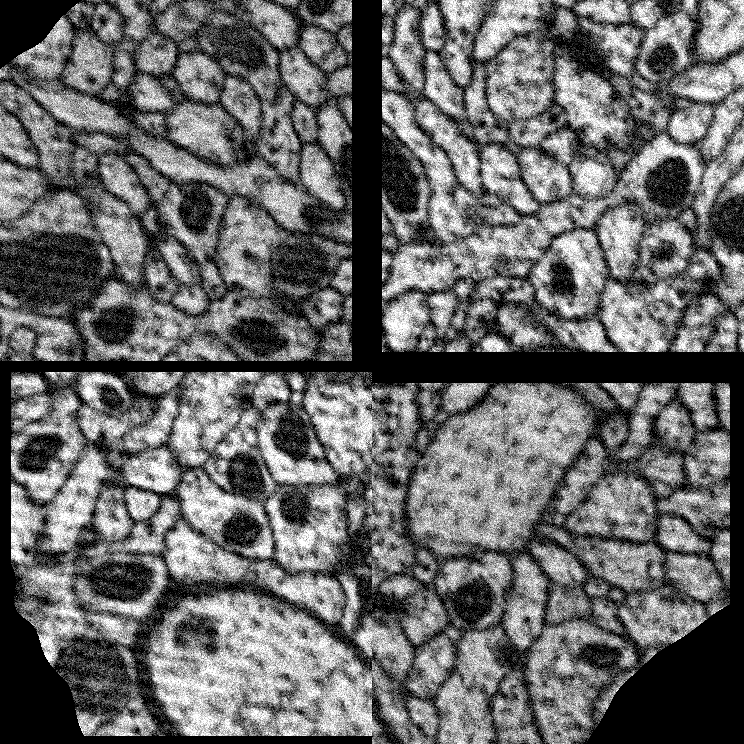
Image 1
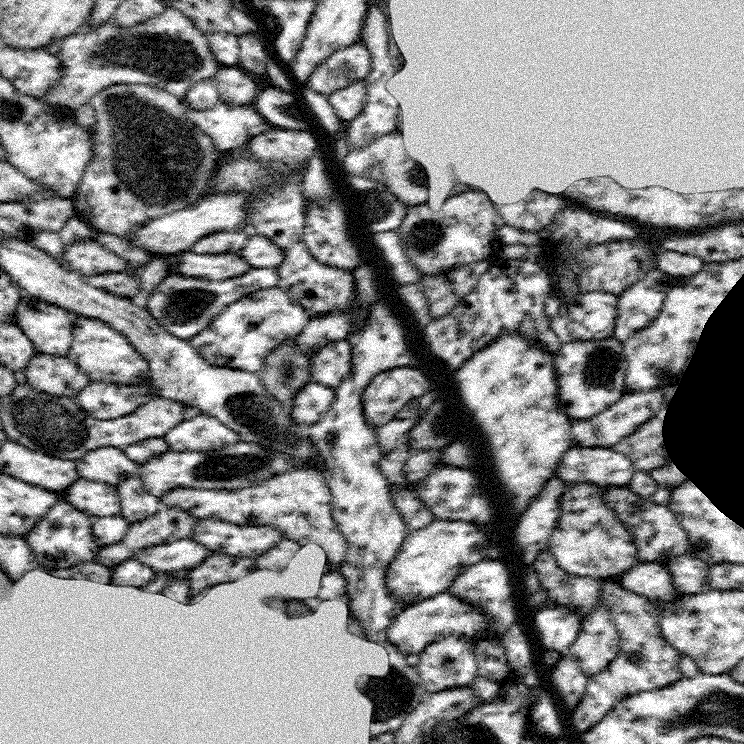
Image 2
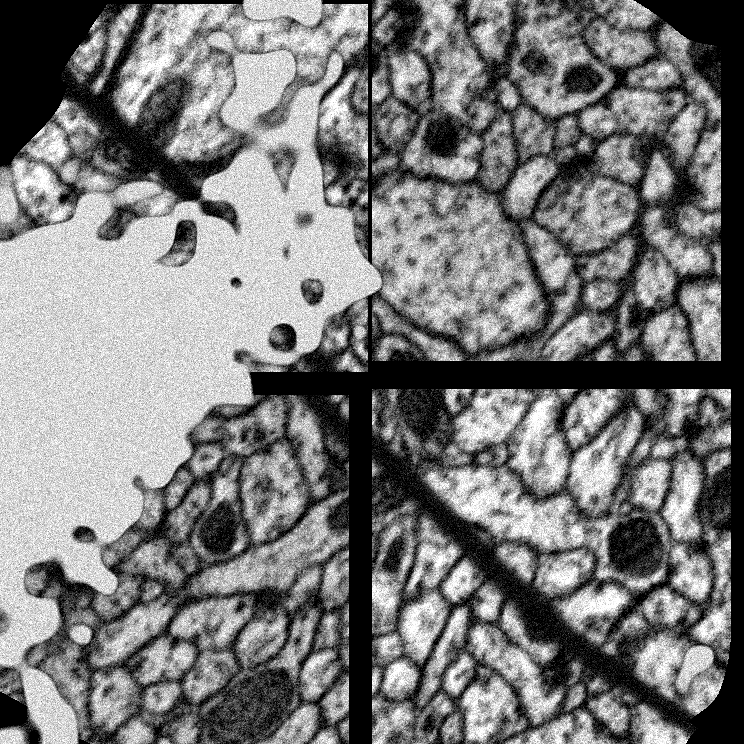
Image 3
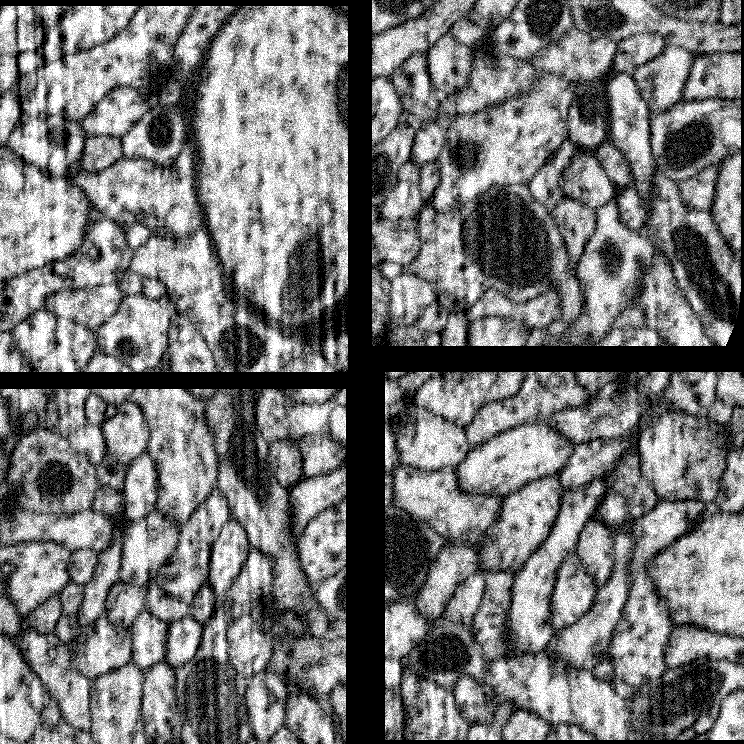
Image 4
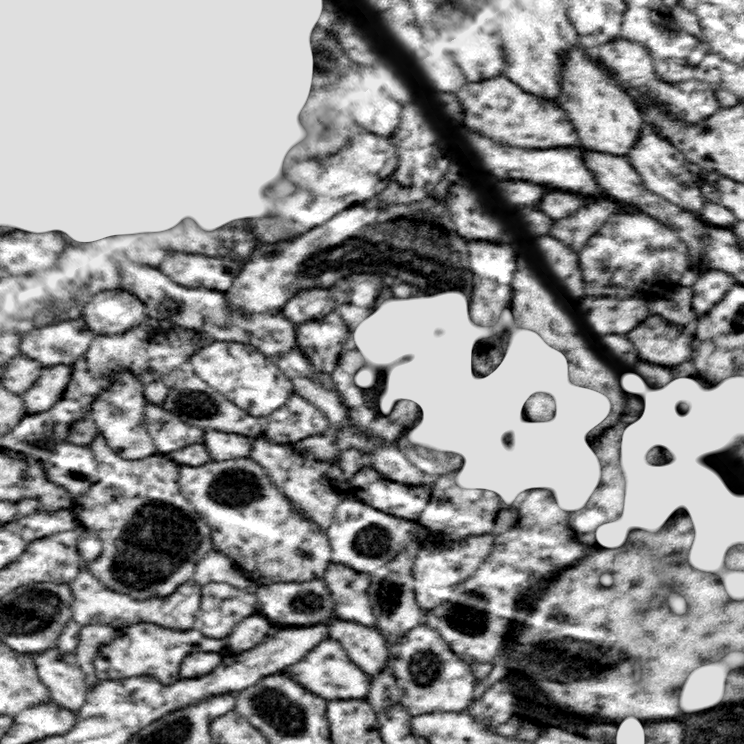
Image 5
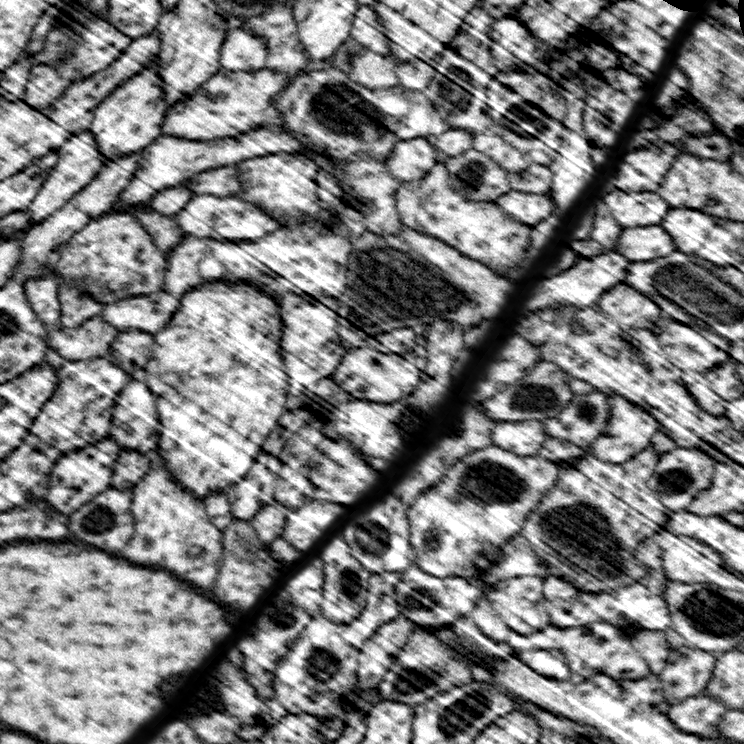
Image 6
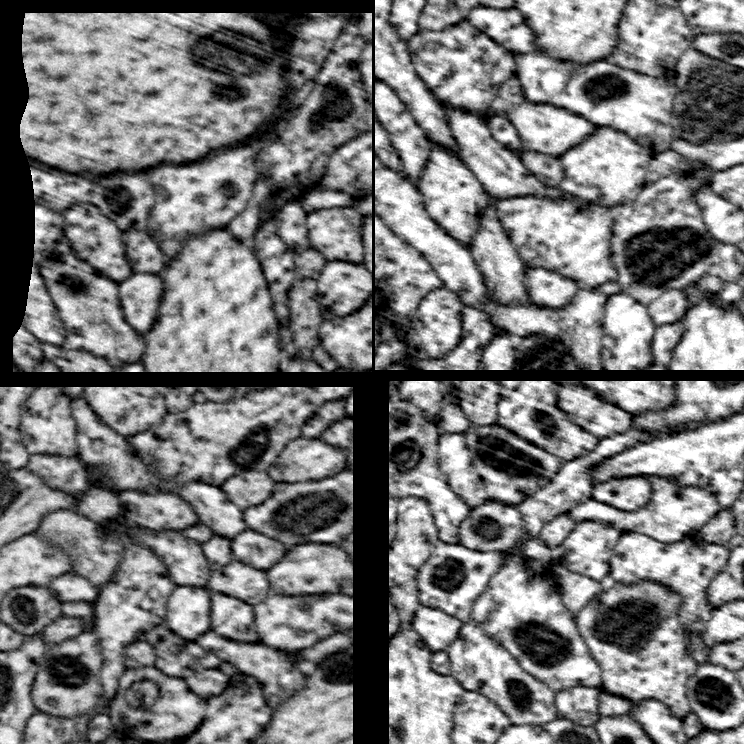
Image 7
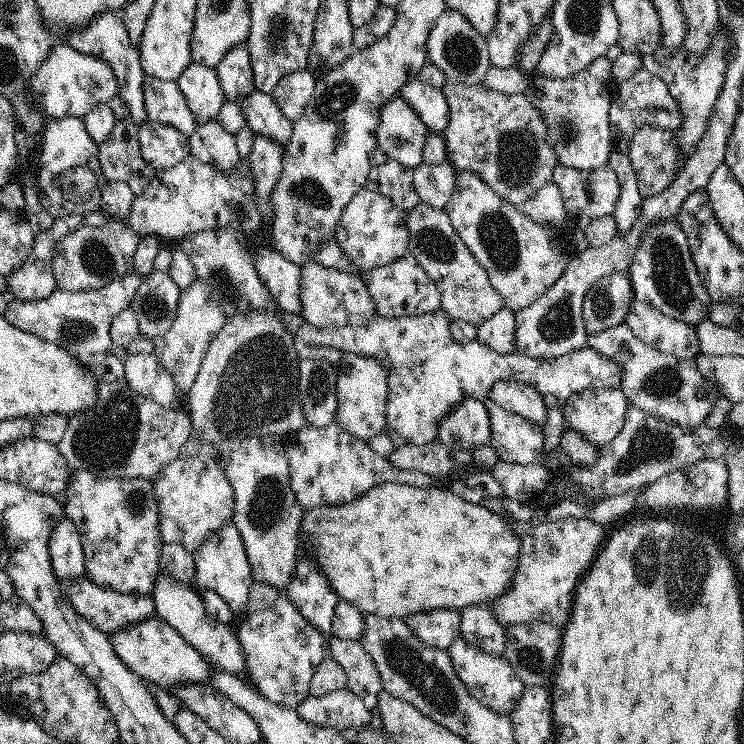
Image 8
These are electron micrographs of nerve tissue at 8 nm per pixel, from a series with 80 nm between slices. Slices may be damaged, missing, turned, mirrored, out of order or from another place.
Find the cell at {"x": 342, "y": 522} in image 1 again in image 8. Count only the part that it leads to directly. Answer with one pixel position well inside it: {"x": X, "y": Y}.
{"x": 513, "y": 439}

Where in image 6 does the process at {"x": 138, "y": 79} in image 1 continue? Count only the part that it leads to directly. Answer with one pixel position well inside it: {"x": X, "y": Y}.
{"x": 695, "y": 385}

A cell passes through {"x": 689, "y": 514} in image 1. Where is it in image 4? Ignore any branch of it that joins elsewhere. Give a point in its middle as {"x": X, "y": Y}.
{"x": 550, "y": 385}

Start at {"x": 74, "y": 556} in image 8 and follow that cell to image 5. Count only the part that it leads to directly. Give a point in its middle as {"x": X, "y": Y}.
{"x": 480, "y": 56}

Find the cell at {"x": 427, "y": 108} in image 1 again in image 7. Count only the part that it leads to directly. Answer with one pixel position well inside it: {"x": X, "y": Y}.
{"x": 67, "y": 586}

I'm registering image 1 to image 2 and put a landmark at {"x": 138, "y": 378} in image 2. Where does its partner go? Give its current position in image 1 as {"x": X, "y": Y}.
{"x": 238, "y": 144}

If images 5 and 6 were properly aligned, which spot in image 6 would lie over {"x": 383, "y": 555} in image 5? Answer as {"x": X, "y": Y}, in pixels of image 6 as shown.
{"x": 355, "y": 551}

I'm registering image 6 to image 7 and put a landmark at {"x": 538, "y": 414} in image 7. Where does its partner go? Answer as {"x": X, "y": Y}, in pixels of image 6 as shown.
{"x": 449, "y": 725}

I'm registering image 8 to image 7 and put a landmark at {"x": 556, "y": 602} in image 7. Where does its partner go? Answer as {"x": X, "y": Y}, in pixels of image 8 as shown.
{"x": 537, "y": 220}

